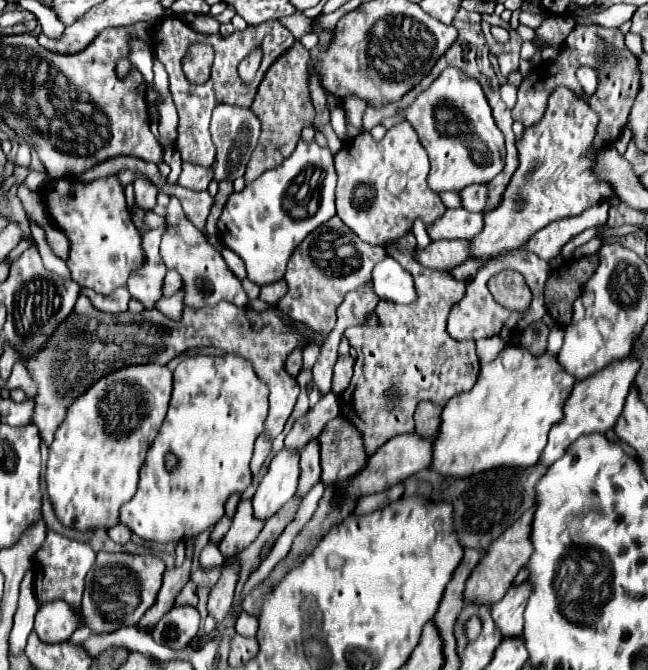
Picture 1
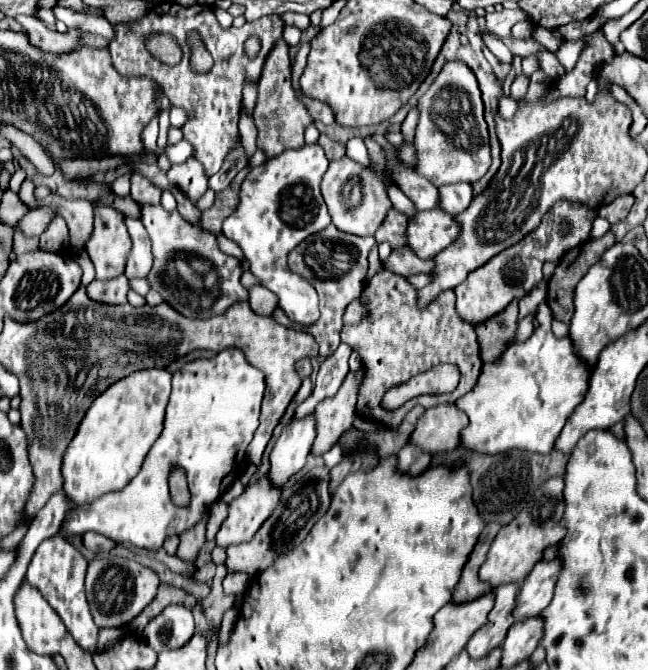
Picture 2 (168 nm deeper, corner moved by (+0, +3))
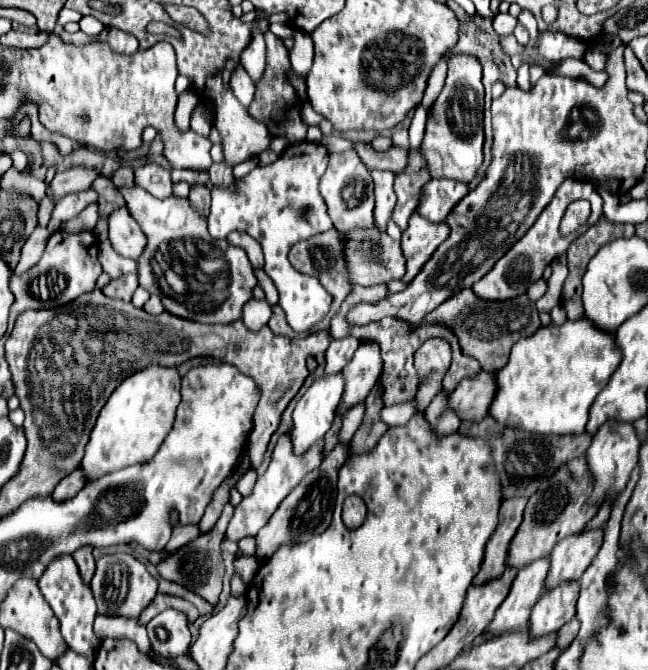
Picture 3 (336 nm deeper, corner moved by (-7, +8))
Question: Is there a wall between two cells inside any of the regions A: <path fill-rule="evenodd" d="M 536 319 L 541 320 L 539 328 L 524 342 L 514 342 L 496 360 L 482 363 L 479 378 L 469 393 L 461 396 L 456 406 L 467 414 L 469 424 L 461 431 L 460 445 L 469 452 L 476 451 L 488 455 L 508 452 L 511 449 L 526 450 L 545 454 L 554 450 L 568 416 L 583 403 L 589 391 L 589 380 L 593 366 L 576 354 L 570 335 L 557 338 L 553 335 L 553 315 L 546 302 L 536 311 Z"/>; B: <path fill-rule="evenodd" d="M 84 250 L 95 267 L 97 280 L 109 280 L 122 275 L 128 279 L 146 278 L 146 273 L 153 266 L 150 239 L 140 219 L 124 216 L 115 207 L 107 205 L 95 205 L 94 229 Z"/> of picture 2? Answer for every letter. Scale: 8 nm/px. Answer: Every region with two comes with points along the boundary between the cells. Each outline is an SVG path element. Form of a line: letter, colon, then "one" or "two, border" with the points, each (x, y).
A: one
B: two, border (124, 216), (123, 222), (129, 239), (129, 251), (125, 256), (124, 274)

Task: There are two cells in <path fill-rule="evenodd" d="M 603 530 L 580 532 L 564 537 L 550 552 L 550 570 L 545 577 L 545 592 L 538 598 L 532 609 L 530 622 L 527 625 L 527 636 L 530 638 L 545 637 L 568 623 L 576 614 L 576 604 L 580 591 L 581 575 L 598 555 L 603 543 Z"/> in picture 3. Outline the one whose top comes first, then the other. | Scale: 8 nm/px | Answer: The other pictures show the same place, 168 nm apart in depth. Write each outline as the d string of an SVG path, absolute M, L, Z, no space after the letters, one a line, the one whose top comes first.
M592 530L564 537L558 542L550 552L545 591L551 591L563 583L580 582L581 575L598 555L603 536L603 530Z
M579 582L563 583L551 591L545 591L532 609L527 625L530 638L545 637L568 623L576 614Z

